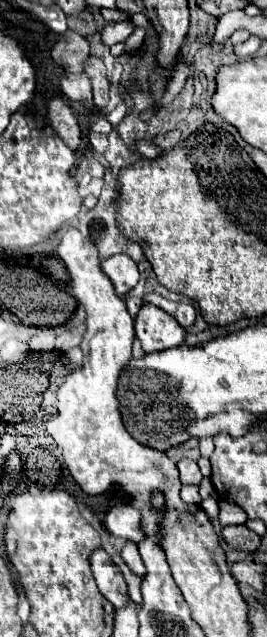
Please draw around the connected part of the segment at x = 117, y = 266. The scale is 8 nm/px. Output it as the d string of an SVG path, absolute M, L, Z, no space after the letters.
M115 254L115 256L103 258L101 260L101 268L111 278L111 282L115 286L115 292L119 296L125 296L139 282L137 264L127 254Z

